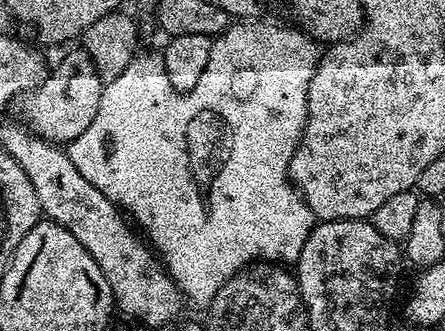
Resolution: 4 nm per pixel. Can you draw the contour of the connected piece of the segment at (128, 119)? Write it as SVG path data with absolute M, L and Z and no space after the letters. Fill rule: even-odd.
M260 22L229 23L228 27L213 39L212 53L206 62L206 70L189 92L176 91L164 69L163 55L156 53L155 56L154 53L148 52L145 56L133 56L130 66L126 66L126 70L122 70L118 78L103 85L96 120L83 130L80 137L74 138L70 143L70 155L74 166L78 166L78 174L82 174L82 178L86 178L90 186L98 186L98 190L102 190L102 194L106 194L106 198L110 198L112 204L127 213L137 225L140 223L144 227L143 235L147 243L158 253L169 276L179 286L183 299L193 300L200 310L207 310L214 302L214 294L218 294L218 290L226 286L231 276L251 265L251 260L255 256L260 262L295 262L298 254L302 254L302 246L306 246L306 238L314 227L313 214L304 197L297 192L295 184L292 183L288 167L308 124L308 91L322 52L321 49L316 49L319 48L317 41L299 27L279 28L276 24L256 23Z

